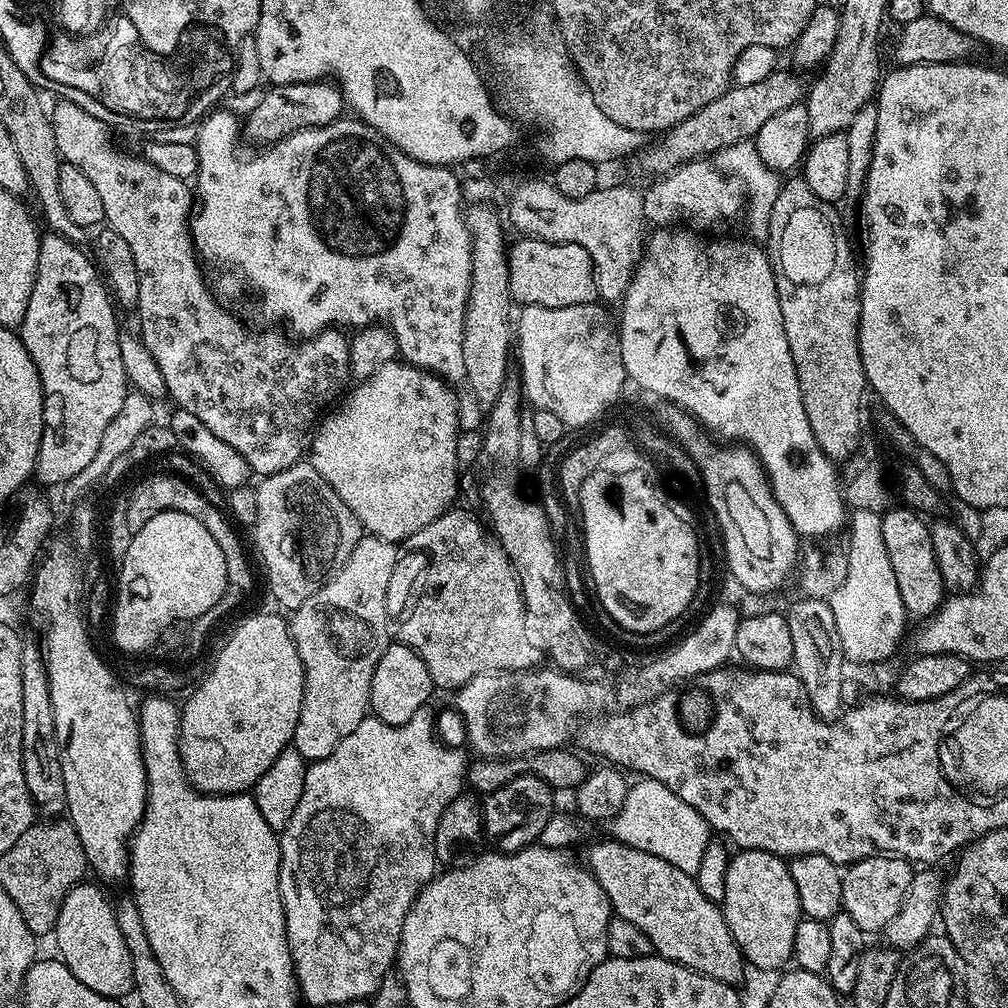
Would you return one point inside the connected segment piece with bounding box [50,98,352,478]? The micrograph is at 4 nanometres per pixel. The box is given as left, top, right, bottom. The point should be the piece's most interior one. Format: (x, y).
(260, 394)

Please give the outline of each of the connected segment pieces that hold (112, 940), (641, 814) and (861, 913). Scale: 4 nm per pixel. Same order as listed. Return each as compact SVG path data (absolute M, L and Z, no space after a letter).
M88 883L77 884L70 894L66 894L66 902L62 902L54 933L56 948L60 951L57 953L82 986L94 990L94 994L120 1000L136 986L134 966L130 966L130 950L122 938L122 930L118 930L113 901L104 897L102 889Z
M647 778L637 780L640 781L629 787L625 801L610 821L611 839L634 846L634 850L654 854L654 858L662 858L662 862L670 862L670 866L678 866L678 870L696 873L710 839L708 823L694 806L686 806L686 802L682 802L674 790L662 786L662 782Z
M895 854L867 856L865 860L857 860L855 864L847 865L842 876L843 911L848 912L854 922L858 922L865 934L883 933L890 918L898 914L913 875L913 865L904 857Z

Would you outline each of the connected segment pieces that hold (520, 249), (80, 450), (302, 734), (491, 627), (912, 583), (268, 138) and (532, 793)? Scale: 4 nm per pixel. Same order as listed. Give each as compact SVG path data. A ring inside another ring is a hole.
M517 239L517 244L507 249L510 270L510 294L517 305L541 304L578 306L597 299L596 271L592 256L577 244L552 244L549 240Z
M41 235L34 290L30 294L24 320L18 325L20 341L26 346L38 370L44 391L44 429L34 473L35 479L44 486L64 484L75 476L83 477L87 473L90 461L102 443L102 434L106 434L106 426L110 426L111 419L118 414L130 391L120 353L122 332L116 329L117 309L99 267L93 257L89 253L87 256L84 251L81 245L64 236Z
M371 534L361 535L358 546L354 546L354 554L350 554L343 566L333 572L313 596L306 598L306 602L302 602L302 606L291 613L290 627L294 646L304 667L302 710L292 735L291 747L296 748L304 760L321 760L326 758L326 754L334 754L334 746L338 746L338 742L342 742L342 738L346 738L346 734L350 734L350 730L356 729L358 722L369 715L370 682L374 678L374 666L378 666L378 658L382 658L390 643L386 590L398 557L396 548L393 541Z
M456 511L443 512L430 526L418 530L414 537L415 547L427 549L430 559L427 572L422 577L422 587L410 611L399 621L398 636L399 643L413 648L422 662L426 662L433 685L437 689L449 690L462 687L476 676L490 672L519 672L535 668L541 663L539 650L530 641L524 640L524 596L520 592L520 579L510 558L485 525L484 529L468 512Z
M892 506L880 517L882 542L886 542L886 554L890 554L890 566L894 566L894 578L898 581L898 594L902 594L904 610L909 617L930 617L946 599L942 574L934 558L934 542L930 542L930 527L924 520L921 513L903 506Z
M311 80L301 84L278 84L265 91L262 106L257 106L243 121L242 132L253 145L267 146L276 144L304 128L333 124L335 120L341 119L345 112L344 96L340 93L339 87L328 80Z
M516 776L506 782L506 786L498 786L498 790L487 793L482 800L483 835L496 839L494 848L498 852L517 852L531 848L539 841L542 830L546 830L546 822L550 822L554 815L552 796L553 788L537 776Z

